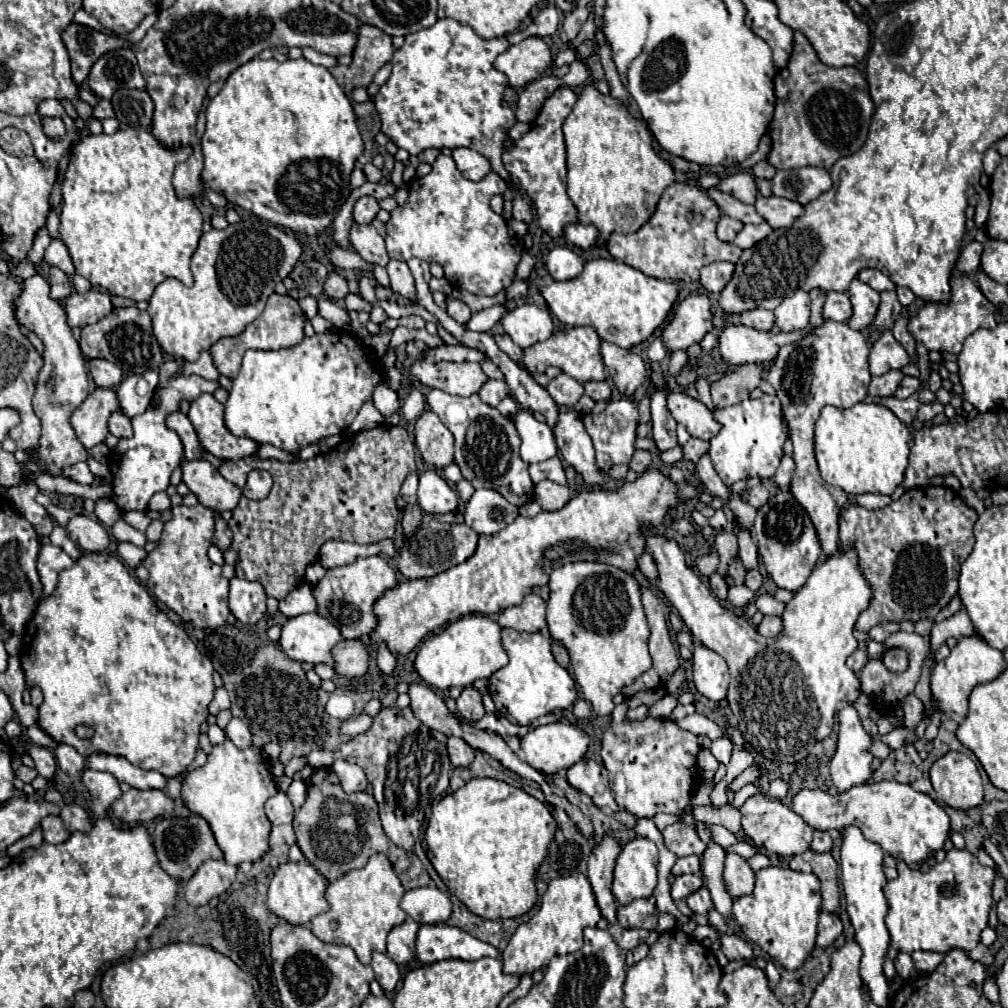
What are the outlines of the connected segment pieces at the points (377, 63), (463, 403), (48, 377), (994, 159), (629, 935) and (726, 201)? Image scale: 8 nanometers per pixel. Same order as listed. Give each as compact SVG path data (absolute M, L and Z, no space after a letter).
M362 24L358 32L358 44L354 48L352 64L350 66L338 64L330 68L330 72L344 88L344 92L350 92L356 86L368 86L376 70L382 68L386 62L390 62L392 54L394 54L392 38L382 30L376 30L376 26Z
M430 390L426 402L430 410L434 410L444 426L454 434L454 462L474 488L492 488L514 506L524 506L532 500L534 482L528 476L528 464L520 458L520 436L510 418L480 402L478 394L460 398L442 390Z
M36 274L24 282L24 292L16 300L16 320L28 330L36 332L36 336L44 344L44 364L38 372L36 394L34 394L34 412L42 422L42 436L38 442L38 450L28 450L32 460L42 460L46 464L46 474L62 476L64 466L72 466L76 462L84 462L88 458L86 448L78 440L76 432L70 426L70 414L86 400L88 396L88 374L86 360L78 348L78 342L72 336L72 330L66 322L66 312L60 302L50 298L48 282Z
M992 146L988 152L986 152L986 156L984 156L984 172L988 174L988 176L992 176L994 174L994 168L1000 164L1000 154L996 152L996 148Z
M630 928L630 930L624 930L618 946L620 946L620 950L628 952L628 950L636 948L640 942L644 942L646 938L648 938L648 930L632 930Z
M714 186L714 188L706 188L704 192L716 202L716 206L718 206L726 216L736 218L736 220L740 220L740 222L744 222L744 224L760 224L760 222L764 222L764 218L754 210L754 206L748 206L748 204L732 198L730 194L720 192L716 186Z

